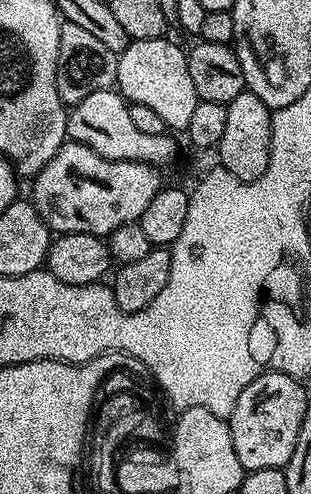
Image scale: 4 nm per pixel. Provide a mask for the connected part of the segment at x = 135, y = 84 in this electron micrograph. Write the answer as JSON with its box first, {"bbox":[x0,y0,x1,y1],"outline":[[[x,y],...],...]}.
{"bbox":[116,37,197,131],"outline":[[[171,37],[155,38],[154,40],[132,40],[116,60],[116,86],[125,99],[131,104],[142,104],[151,108],[162,116],[165,127],[169,131],[187,131],[190,124],[190,115],[194,113],[197,104],[194,83],[190,80],[190,68],[188,67],[188,56],[185,47],[175,46]]]}

